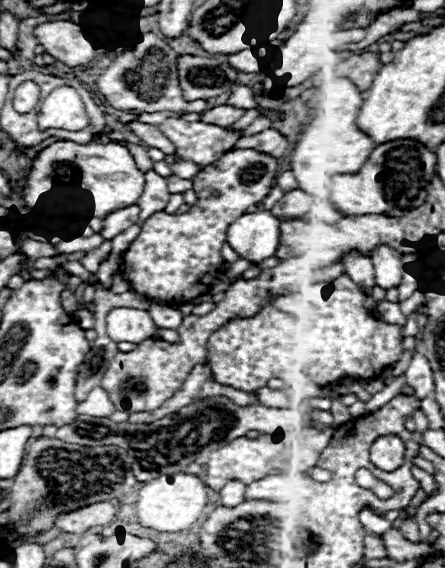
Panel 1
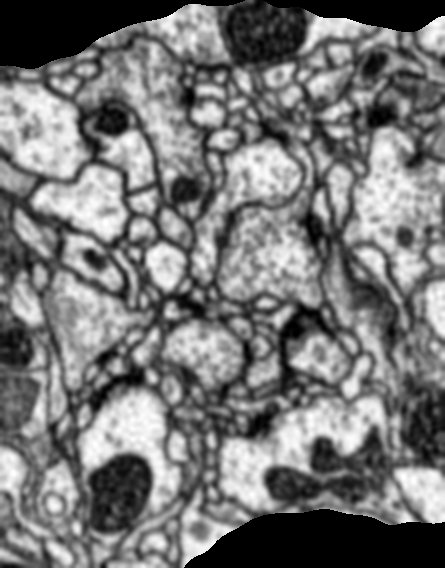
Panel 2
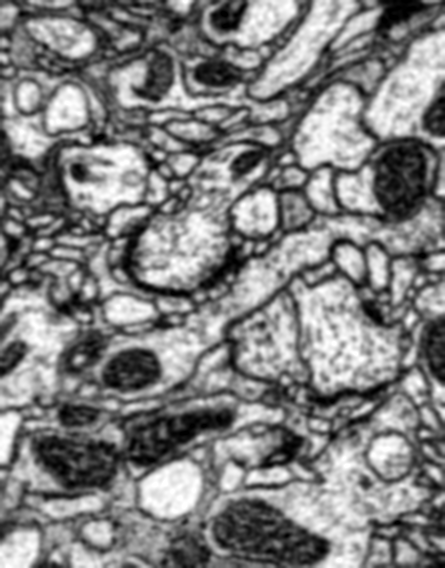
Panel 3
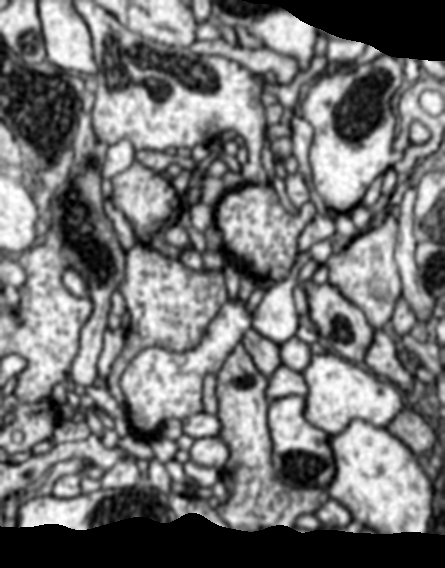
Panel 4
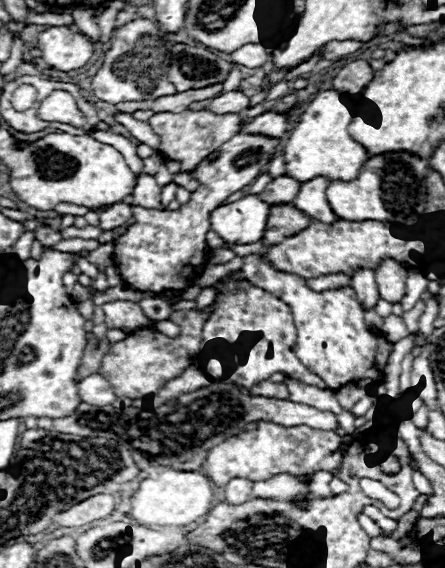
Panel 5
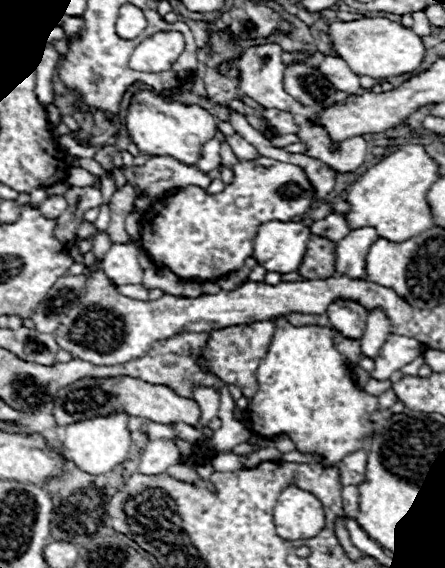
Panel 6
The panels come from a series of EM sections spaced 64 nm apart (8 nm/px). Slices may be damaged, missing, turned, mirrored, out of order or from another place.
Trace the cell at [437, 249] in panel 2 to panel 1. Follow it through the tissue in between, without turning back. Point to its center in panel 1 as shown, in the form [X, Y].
[233, 494]

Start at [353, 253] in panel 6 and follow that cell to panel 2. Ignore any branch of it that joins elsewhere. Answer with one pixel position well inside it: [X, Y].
[146, 201]

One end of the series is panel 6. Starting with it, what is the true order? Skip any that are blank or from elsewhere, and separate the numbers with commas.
6, 3, 1, 5, 4, 2

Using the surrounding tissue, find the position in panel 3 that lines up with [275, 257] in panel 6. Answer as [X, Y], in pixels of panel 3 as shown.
[259, 223]

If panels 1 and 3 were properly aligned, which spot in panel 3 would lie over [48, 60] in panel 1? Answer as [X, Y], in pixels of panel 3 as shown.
[48, 58]

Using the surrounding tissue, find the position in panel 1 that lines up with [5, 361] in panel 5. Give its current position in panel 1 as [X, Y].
[9, 374]

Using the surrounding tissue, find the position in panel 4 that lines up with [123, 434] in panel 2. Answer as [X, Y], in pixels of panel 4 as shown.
[350, 157]

